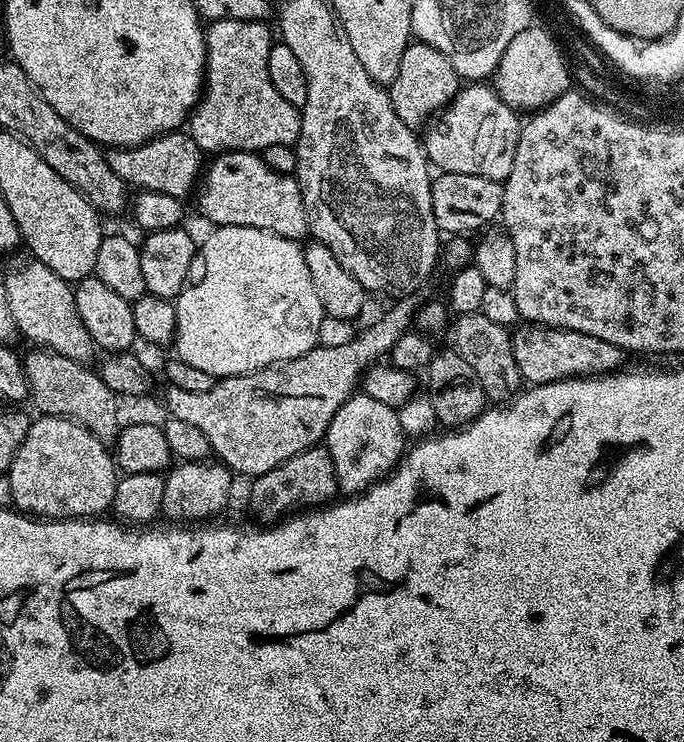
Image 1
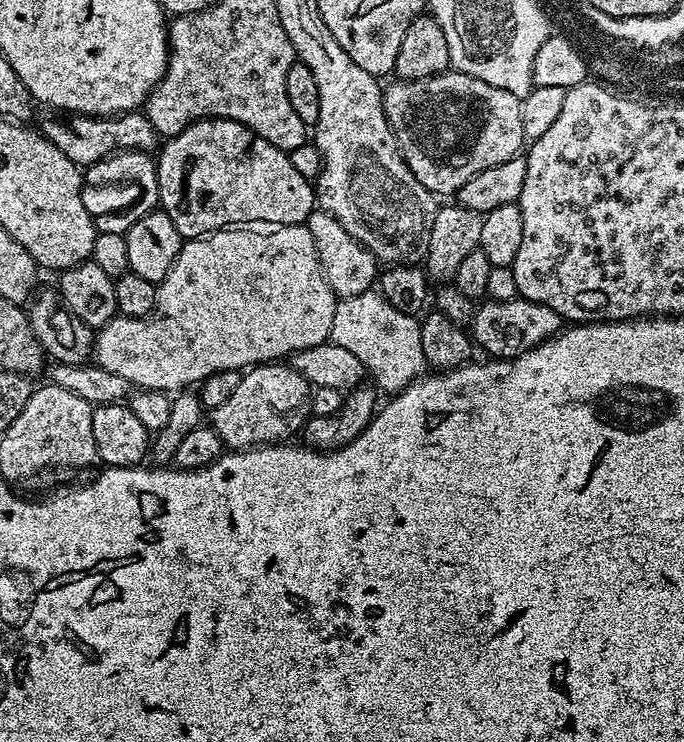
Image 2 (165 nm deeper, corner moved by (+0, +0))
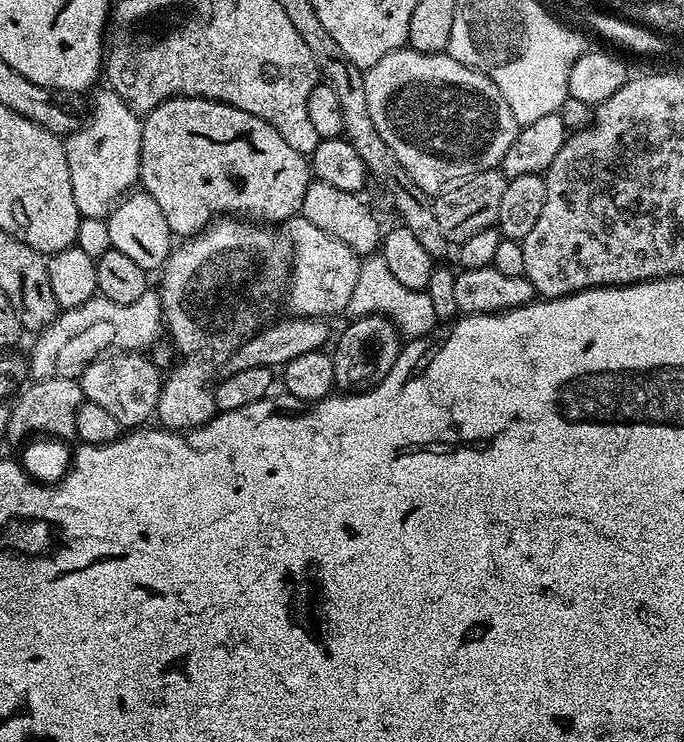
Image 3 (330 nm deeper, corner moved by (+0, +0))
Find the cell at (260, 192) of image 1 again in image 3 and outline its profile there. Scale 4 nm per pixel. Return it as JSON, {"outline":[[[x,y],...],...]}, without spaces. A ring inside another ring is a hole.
{"outline":[[[175,96],[166,102],[162,102],[157,108],[150,110],[147,116],[143,117],[140,184],[143,191],[148,192],[150,198],[154,198],[154,202],[158,202],[158,206],[162,209],[162,214],[166,218],[166,222],[170,226],[173,237],[187,238],[195,236],[203,232],[217,218],[227,216],[232,218],[247,218],[252,222],[276,222],[272,220],[287,222],[303,209],[306,190],[313,179],[309,157],[305,153],[294,150],[294,146],[290,146],[285,142],[282,139],[282,134],[278,134],[278,130],[274,130],[274,126],[262,122],[262,118],[254,118],[254,114],[246,114],[246,110],[238,110],[229,104],[223,104],[217,100],[203,100],[197,96]]]}

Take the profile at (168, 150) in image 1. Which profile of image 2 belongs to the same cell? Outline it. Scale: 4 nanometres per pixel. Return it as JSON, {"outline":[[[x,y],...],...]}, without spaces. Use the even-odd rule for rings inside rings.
{"outline":[[[44,106],[39,109],[38,120],[39,116],[40,135],[54,142],[54,146],[58,146],[58,150],[62,150],[62,154],[66,154],[66,158],[70,158],[70,162],[74,162],[81,169],[104,160],[117,150],[152,154],[158,148],[154,126],[150,126],[150,118],[140,110],[121,112],[118,116],[84,116],[81,112],[57,111],[54,114],[53,109]]]}

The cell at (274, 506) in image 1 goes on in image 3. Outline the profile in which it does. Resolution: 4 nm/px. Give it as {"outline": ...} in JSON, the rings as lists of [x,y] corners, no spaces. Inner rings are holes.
{"outline":[[[357,316],[347,322],[349,324],[336,340],[336,349],[330,352],[334,362],[335,387],[344,394],[366,392],[382,382],[382,378],[390,374],[390,366],[398,362],[402,347],[400,329],[384,316]]]}

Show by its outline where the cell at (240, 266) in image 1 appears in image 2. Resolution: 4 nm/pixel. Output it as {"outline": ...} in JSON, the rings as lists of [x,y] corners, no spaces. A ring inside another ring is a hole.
{"outline":[[[282,224],[271,230],[257,230],[252,226],[221,228],[219,232],[209,232],[206,236],[197,236],[194,240],[184,240],[181,243],[178,258],[174,258],[174,266],[170,266],[170,274],[166,274],[166,278],[156,285],[156,305],[152,313],[142,318],[117,315],[116,319],[99,329],[94,336],[94,360],[100,367],[118,374],[118,378],[126,378],[129,385],[137,389],[175,394],[199,385],[200,381],[215,372],[240,372],[257,364],[280,362],[291,357],[293,353],[325,343],[332,334],[337,299],[324,277],[314,238],[304,224]]]}

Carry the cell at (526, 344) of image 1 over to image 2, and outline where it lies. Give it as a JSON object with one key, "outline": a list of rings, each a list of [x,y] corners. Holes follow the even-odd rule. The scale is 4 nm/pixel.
{"outline":[[[523,298],[510,302],[485,299],[472,313],[470,336],[478,345],[479,351],[481,348],[482,351],[488,352],[484,354],[489,357],[497,360],[513,360],[515,356],[521,356],[532,348],[537,348],[551,336],[557,336],[565,324],[558,310],[550,310],[550,306],[542,306],[542,302],[530,302]]]}

